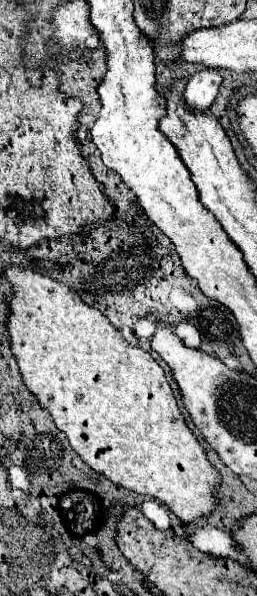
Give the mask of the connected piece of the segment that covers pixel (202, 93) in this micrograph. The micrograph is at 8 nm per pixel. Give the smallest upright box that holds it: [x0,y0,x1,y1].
[183,69,221,113]

